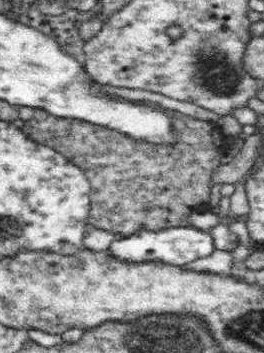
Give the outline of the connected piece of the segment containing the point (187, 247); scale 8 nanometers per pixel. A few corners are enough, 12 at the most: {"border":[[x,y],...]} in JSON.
{"border":[[141,229],[114,240],[109,253],[127,261],[171,265],[209,257],[208,231]]}

